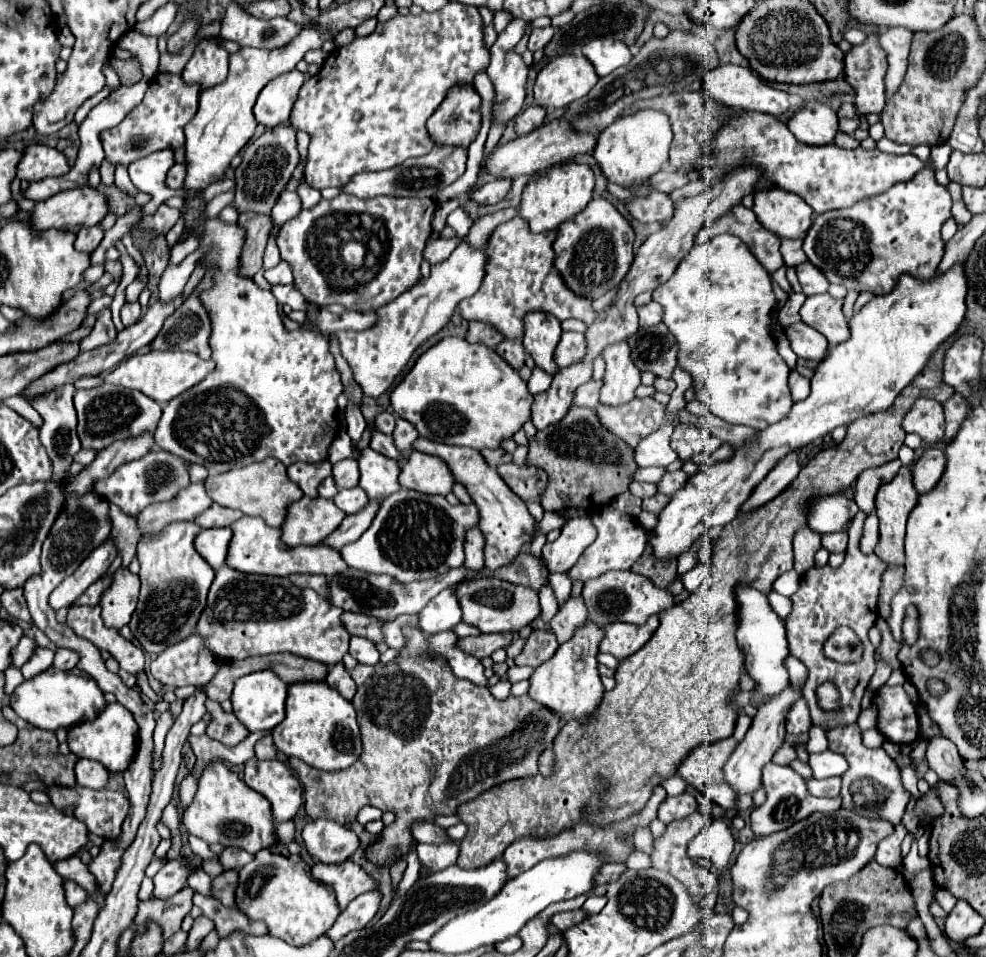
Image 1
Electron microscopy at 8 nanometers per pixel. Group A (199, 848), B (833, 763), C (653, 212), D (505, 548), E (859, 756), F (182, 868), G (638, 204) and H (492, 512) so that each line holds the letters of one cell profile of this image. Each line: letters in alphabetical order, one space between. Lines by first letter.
A
B
C G
D H
E
F

